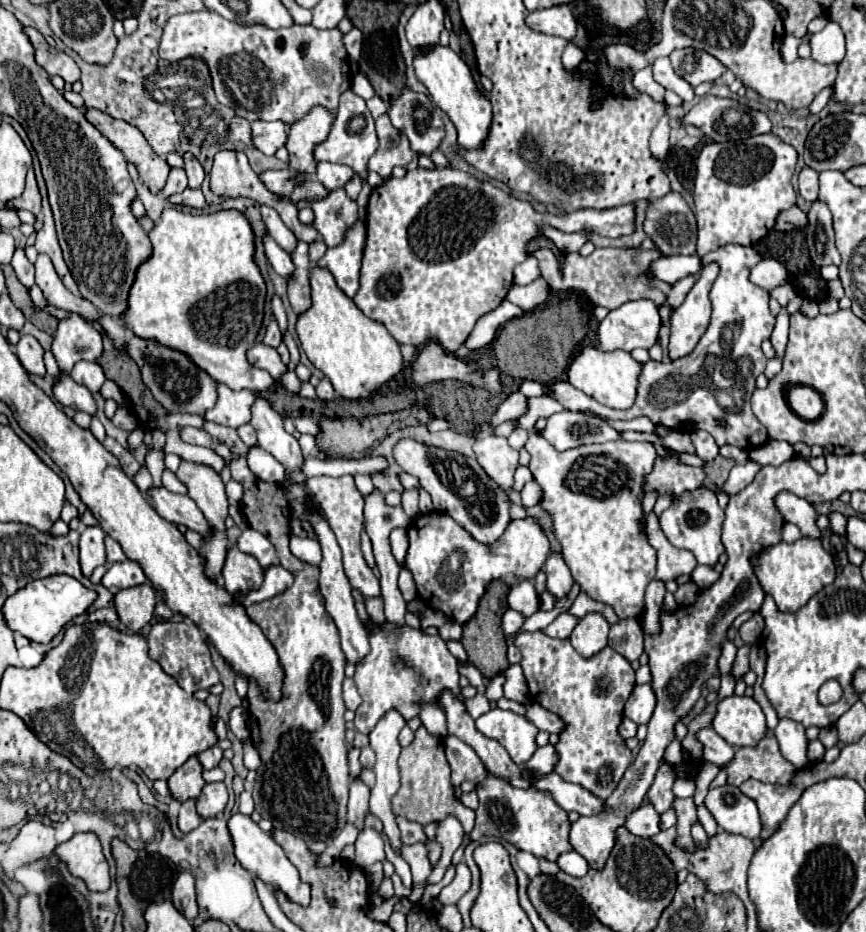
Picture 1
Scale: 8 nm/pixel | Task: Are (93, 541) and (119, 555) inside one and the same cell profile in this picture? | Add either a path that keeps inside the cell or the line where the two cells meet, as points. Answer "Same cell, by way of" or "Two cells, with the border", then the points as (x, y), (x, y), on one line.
Two cells, with the border (106, 535), (104, 543), (106, 546), (107, 563)

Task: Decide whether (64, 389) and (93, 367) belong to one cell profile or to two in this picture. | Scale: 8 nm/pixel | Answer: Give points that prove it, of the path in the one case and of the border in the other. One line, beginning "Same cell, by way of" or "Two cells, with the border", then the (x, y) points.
Two cells, with the border (68, 373), (70, 379), (73, 379), (75, 382), (77, 382), (77, 384), (82, 384), (83, 386), (86, 386), (92, 392), (93, 395)

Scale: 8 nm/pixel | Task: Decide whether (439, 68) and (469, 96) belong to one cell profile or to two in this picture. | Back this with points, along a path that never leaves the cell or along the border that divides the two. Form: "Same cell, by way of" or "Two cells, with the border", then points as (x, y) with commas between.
Same cell, by way of (467, 97)

